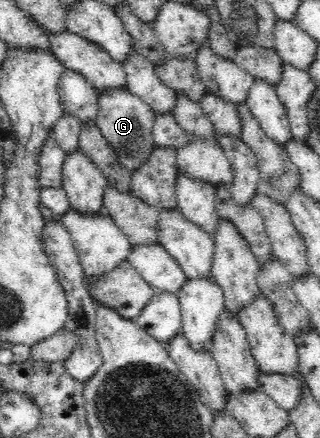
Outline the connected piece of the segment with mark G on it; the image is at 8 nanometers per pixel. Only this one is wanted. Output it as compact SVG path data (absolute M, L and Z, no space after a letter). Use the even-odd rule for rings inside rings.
M128 87L119 92L104 92L98 97L98 115L95 119L97 128L107 141L110 149L119 158L119 164L131 172L131 175L149 160L156 149L152 132L156 114L147 103L131 93Z

